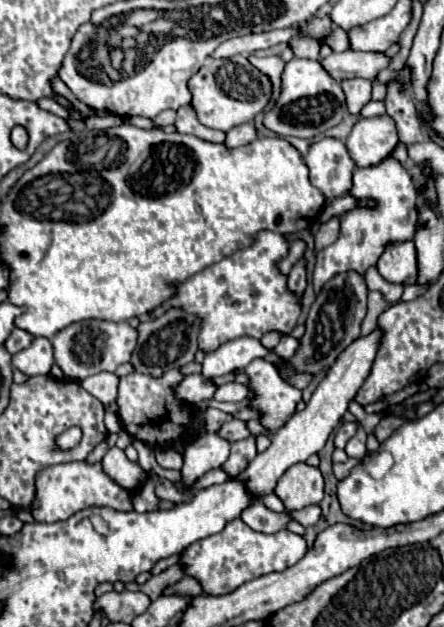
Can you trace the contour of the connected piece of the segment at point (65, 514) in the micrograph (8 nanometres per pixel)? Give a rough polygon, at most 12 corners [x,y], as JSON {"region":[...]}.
{"region":[[100,464],[38,474],[32,514],[58,522],[90,506],[132,510],[132,494]]}

